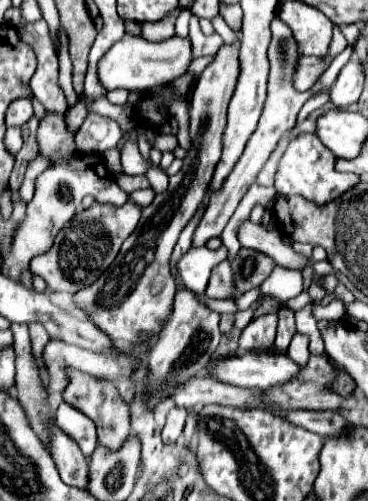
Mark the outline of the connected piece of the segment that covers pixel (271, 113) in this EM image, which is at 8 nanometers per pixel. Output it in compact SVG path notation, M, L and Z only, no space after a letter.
M275 17L271 22L271 44L269 44L269 62L271 62L271 72L269 72L269 84L267 84L267 100L265 100L265 108L259 120L257 130L253 132L253 136L249 138L243 156L239 158L239 162L235 164L233 172L227 176L227 180L223 182L223 186L215 192L211 192L209 196L209 206L195 230L193 236L193 246L205 246L207 240L211 238L219 238L221 230L227 226L229 218L233 216L235 208L239 206L245 190L255 182L257 172L263 168L263 164L267 162L269 154L275 150L279 138L291 130L297 122L297 114L301 110L301 106L311 98L311 94L301 94L293 88L293 74L297 68L297 58L299 58L299 50L297 50L297 40L293 38L293 34L289 32L289 28L281 22L281 18Z

